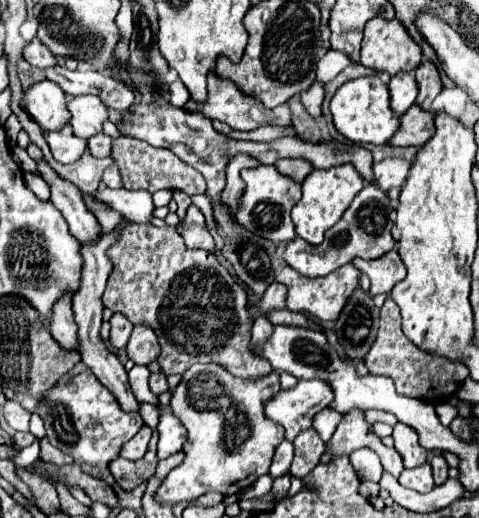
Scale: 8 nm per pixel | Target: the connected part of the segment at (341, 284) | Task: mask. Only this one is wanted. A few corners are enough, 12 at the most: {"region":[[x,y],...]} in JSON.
{"region":[[352,263],[308,279],[284,265],[290,311],[336,321],[358,287]]}

